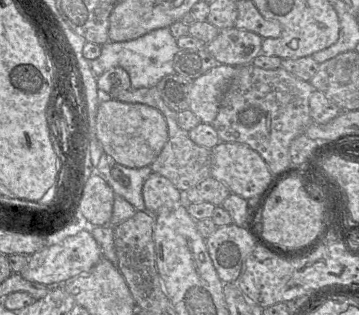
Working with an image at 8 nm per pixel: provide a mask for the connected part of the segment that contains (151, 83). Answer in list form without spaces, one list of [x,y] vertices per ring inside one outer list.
[[[164,27],[133,40],[106,42],[101,46],[100,55],[89,65],[96,77],[113,67],[123,68],[129,75],[131,89],[155,87],[163,77],[175,73],[173,58],[178,51],[177,39],[172,36],[169,27]]]

